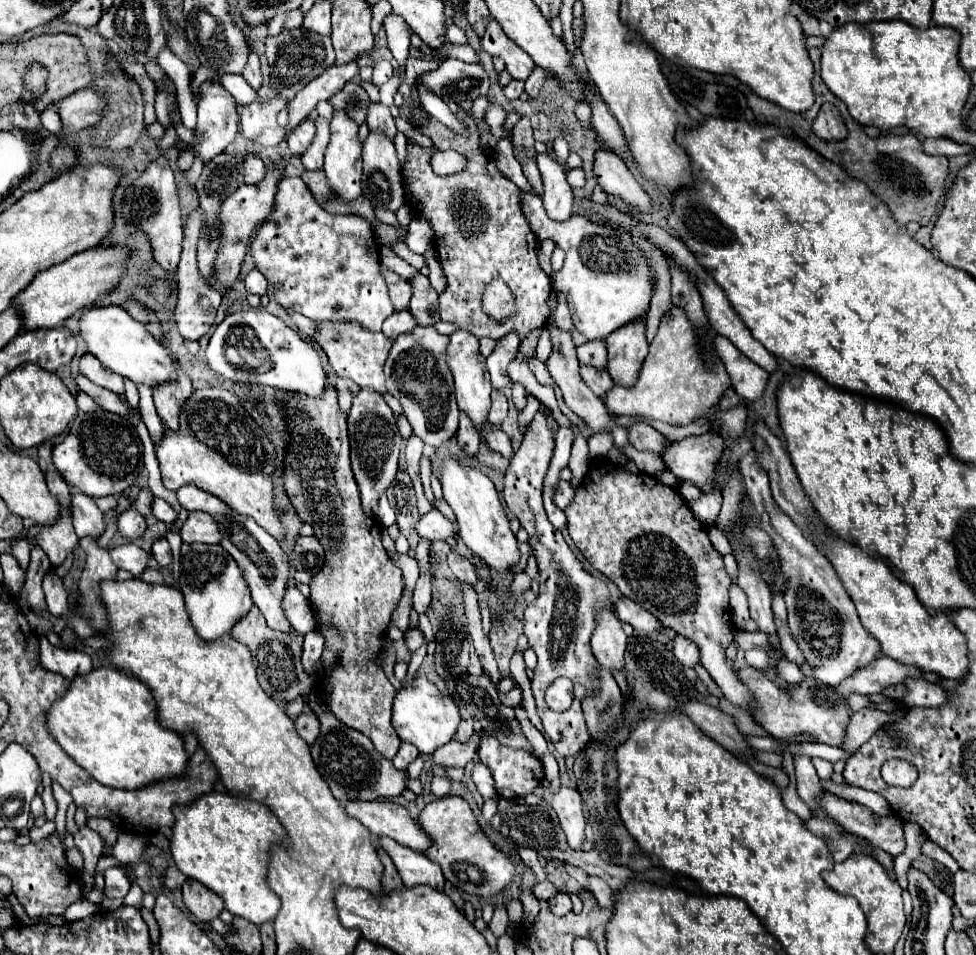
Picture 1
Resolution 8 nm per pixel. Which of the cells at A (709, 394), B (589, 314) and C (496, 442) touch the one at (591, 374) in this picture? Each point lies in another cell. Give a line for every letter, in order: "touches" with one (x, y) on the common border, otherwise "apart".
A: touches (609, 390)
B: apart
C: apart

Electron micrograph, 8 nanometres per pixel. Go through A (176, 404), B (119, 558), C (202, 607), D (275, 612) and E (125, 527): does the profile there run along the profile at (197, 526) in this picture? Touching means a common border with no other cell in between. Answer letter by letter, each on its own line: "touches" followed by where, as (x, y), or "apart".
A: apart
B: apart
C: touches (201, 542)
D: touches (214, 518)
E: apart

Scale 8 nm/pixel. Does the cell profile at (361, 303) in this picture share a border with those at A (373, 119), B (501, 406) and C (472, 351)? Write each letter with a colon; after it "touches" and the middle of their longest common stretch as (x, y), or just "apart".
A: apart
B: apart
C: apart

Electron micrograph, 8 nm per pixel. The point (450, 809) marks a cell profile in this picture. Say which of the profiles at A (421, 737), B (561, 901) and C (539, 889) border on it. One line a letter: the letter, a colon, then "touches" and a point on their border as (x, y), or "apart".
A: apart
B: apart
C: apart

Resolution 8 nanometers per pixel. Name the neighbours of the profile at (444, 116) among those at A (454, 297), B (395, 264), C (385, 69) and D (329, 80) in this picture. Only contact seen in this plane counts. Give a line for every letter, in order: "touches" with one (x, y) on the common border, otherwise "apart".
A: touches (447, 124)
B: apart
C: apart
D: apart

